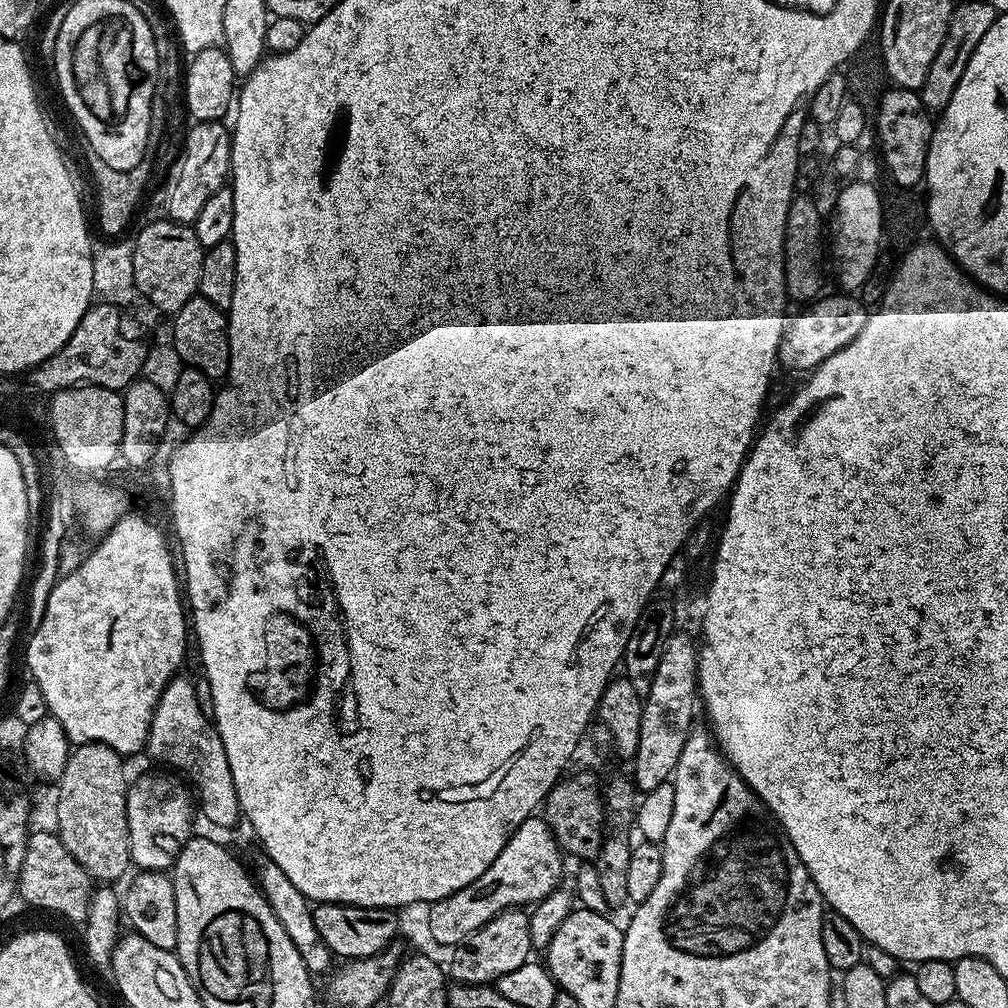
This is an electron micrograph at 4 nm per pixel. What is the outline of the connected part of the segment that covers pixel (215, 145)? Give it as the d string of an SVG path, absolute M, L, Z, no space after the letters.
M201 120L191 126L193 128L189 132L187 129L182 140L182 155L178 160L180 173L176 176L176 184L171 185L172 197L169 202L168 219L176 220L179 224L195 225L198 213L202 211L202 206L206 206L210 194L214 194L218 189L225 187L226 181L229 179L232 166L232 133L229 125L219 120Z

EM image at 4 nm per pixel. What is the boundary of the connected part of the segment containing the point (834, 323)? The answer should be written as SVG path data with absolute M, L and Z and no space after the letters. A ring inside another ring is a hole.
M821 295L805 307L808 308L805 312L800 312L793 320L791 317L787 321L776 355L781 369L789 368L792 372L811 373L812 369L826 362L830 354L838 354L838 350L850 346L850 342L854 342L854 338L862 334L862 326L866 326L868 321L869 309L864 308L862 301L855 300L855 295L840 295L842 296Z

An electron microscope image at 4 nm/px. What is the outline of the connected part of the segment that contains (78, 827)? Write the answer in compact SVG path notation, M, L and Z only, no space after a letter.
M77 744L71 749L65 770L58 779L58 824L60 841L96 882L116 882L130 868L131 846L127 830L127 792L129 777L124 777L124 764L119 752L105 744Z

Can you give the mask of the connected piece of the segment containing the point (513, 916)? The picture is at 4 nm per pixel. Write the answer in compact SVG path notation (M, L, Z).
M516 906L490 918L490 922L451 949L452 961L446 964L447 975L458 984L495 985L502 974L510 974L510 970L518 970L518 966L529 963L531 956L528 955L533 955L534 949L528 920L529 913Z

